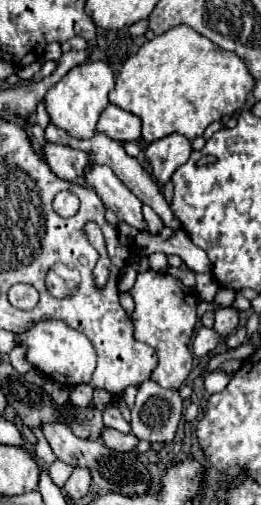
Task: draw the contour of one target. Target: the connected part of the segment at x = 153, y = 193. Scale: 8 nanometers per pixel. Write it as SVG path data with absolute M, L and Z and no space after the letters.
M49 124L49 126L45 128L45 138L47 138L47 142L53 142L53 144L63 144L63 146L69 146L69 148L77 148L77 150L83 150L83 152L91 152L91 154L93 154L93 162L95 162L95 164L105 164L105 166L109 166L109 168L123 180L123 184L127 184L127 188L131 188L131 192L135 192L135 196L139 196L139 200L143 200L143 204L151 204L151 208L155 208L155 212L161 216L161 220L165 222L165 226L173 228L173 230L177 230L177 228L181 226L179 220L175 218L175 214L171 212L169 204L165 202L163 194L159 192L159 186L155 184L155 180L141 168L141 164L137 162L137 158L129 156L129 154L123 150L123 146L121 146L119 142L115 142L115 140L103 136L103 134L95 134L95 136L89 138L89 140L77 140L77 138L73 138L73 136L69 136L65 130L61 130L61 128L53 126L53 124Z

